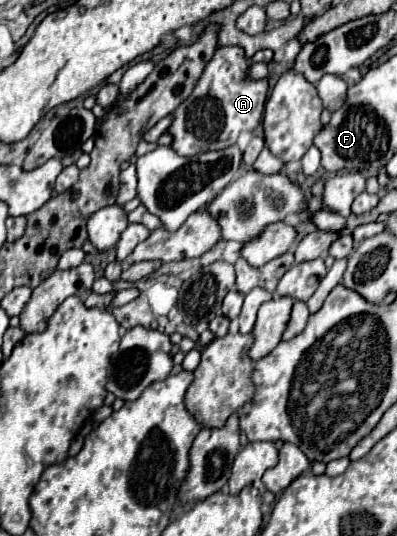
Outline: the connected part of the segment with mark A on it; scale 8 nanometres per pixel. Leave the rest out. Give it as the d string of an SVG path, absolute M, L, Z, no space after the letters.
M218 46L210 62L206 64L202 76L198 78L198 84L194 86L192 94L182 100L182 104L172 112L172 124L168 128L168 134L172 136L172 150L180 156L194 156L208 150L222 150L226 146L232 146L240 132L254 132L262 124L264 116L264 104L268 94L268 80L252 80L250 74L250 60L240 46Z

